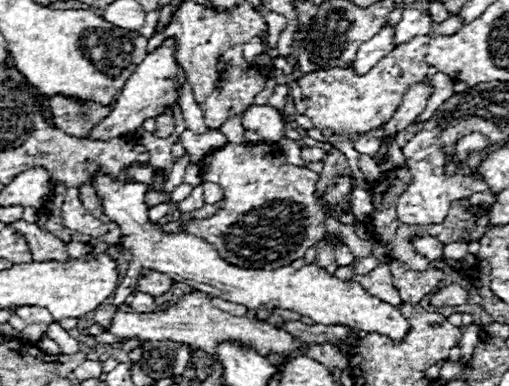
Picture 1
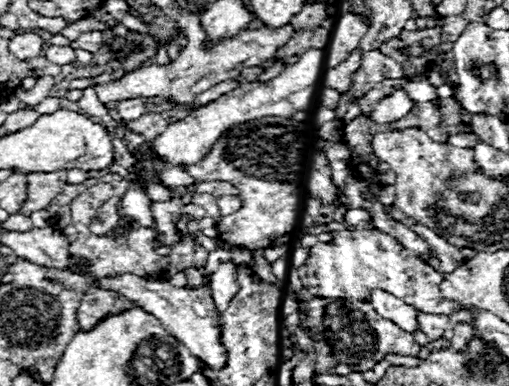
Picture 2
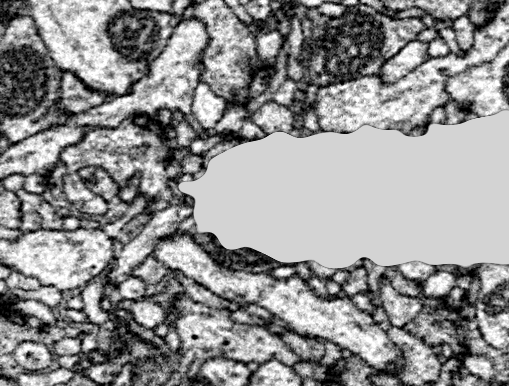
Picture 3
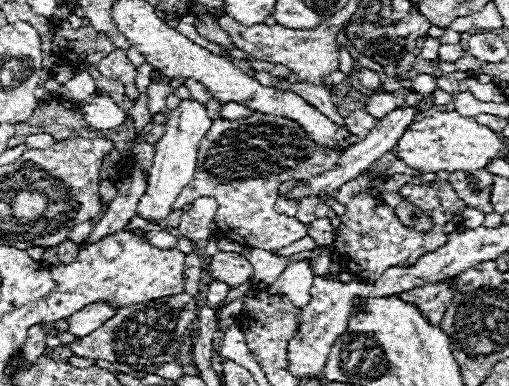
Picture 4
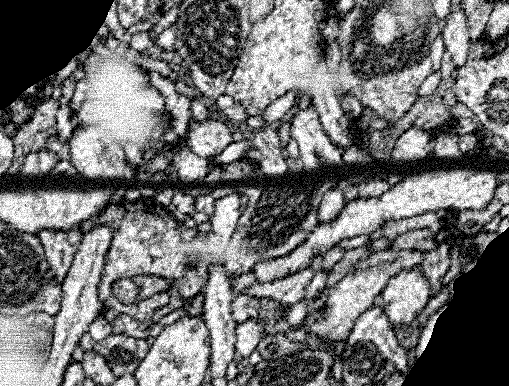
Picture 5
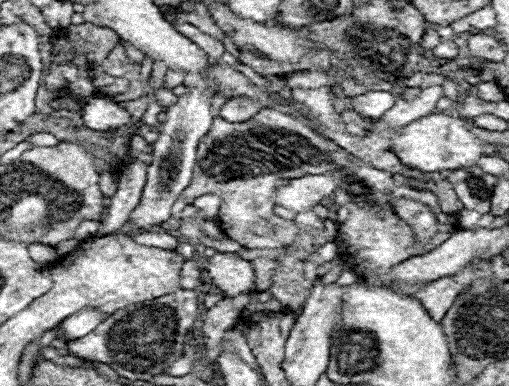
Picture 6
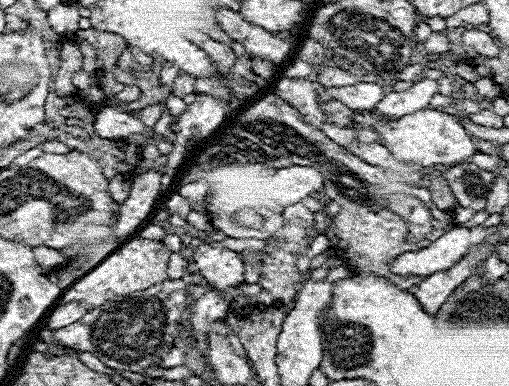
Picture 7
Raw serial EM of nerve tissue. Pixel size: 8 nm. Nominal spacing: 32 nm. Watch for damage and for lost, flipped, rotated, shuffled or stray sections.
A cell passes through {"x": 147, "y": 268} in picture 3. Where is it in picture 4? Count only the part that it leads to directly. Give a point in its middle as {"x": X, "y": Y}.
{"x": 358, "y": 123}

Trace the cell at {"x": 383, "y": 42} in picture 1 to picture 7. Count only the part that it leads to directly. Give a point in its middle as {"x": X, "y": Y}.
{"x": 61, "y": 317}

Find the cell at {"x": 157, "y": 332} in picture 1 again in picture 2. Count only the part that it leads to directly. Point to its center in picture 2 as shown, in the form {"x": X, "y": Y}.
{"x": 198, "y": 68}

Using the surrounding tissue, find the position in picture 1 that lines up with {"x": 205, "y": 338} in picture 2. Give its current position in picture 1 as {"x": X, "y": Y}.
{"x": 164, "y": 65}

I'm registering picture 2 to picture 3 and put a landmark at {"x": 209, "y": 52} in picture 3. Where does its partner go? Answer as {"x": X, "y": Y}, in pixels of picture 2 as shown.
{"x": 231, "y": 338}

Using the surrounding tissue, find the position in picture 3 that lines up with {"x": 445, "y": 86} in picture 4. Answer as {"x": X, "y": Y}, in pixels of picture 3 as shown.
{"x": 72, "y": 313}

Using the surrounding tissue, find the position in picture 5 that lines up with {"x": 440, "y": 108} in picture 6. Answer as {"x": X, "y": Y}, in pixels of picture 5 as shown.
{"x": 204, "y": 384}

